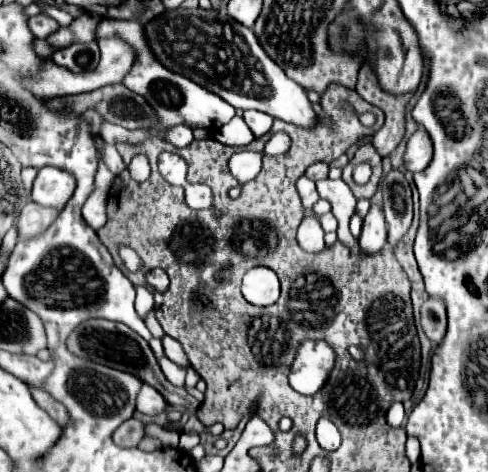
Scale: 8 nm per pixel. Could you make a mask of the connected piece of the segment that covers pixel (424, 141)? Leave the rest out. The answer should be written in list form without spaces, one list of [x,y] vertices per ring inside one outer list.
[[[419,127],[407,141],[407,149],[403,155],[403,163],[405,169],[409,171],[423,171],[429,163],[431,163],[431,155],[433,155],[433,147],[431,147],[431,137],[427,135],[427,131],[423,127]]]

